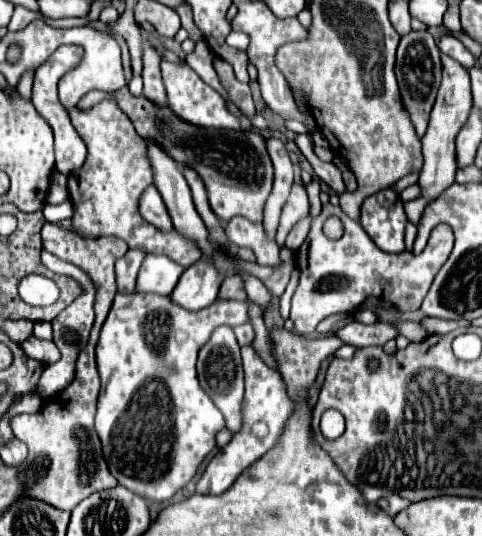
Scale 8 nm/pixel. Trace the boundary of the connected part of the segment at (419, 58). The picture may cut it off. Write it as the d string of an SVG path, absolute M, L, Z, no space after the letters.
M410 31L400 39L398 55L396 55L396 81L400 87L402 105L416 129L416 135L422 139L428 127L430 111L436 101L436 93L442 79L442 63L440 63L440 51L434 43L434 37L428 31Z

